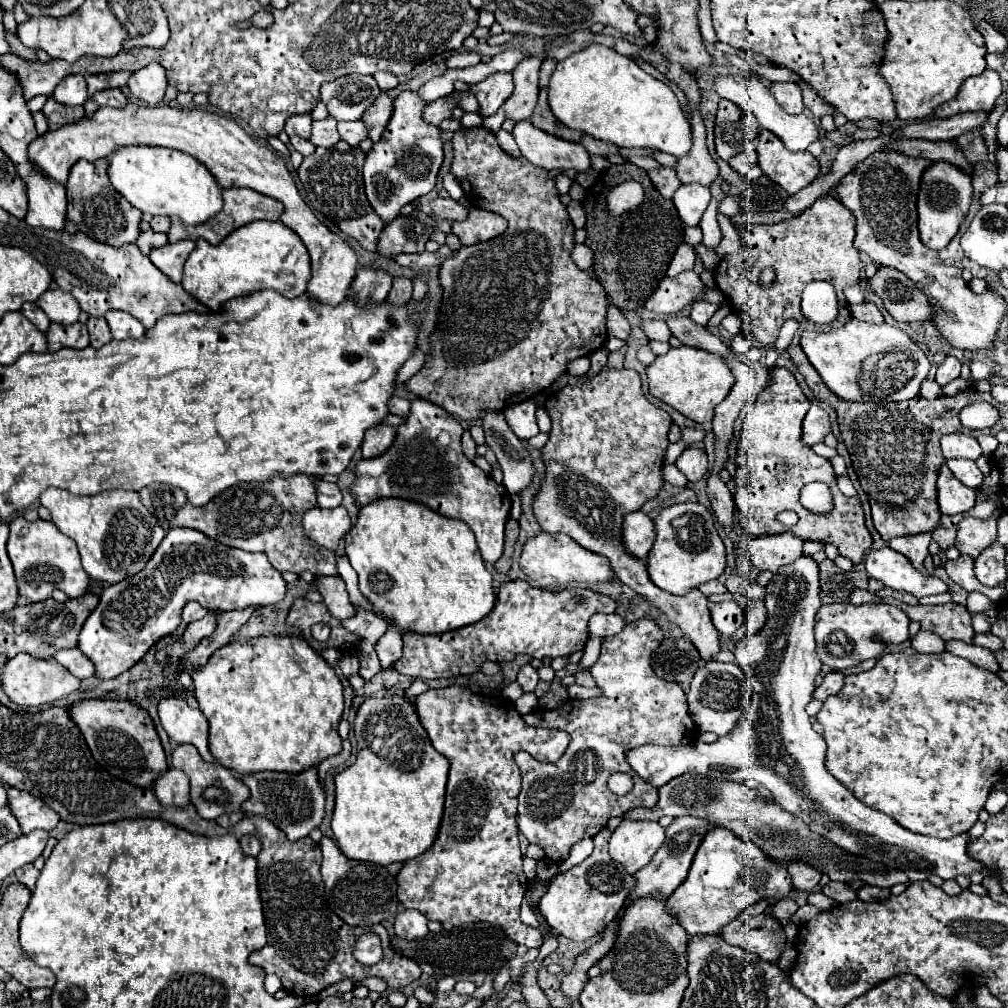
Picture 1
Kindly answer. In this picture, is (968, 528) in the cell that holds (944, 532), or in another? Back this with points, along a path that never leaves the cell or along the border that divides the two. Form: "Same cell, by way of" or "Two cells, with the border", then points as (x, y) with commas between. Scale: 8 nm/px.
Two cells, with the border (955, 545), (958, 533), (958, 526), (959, 523), (964, 519), (964, 515)

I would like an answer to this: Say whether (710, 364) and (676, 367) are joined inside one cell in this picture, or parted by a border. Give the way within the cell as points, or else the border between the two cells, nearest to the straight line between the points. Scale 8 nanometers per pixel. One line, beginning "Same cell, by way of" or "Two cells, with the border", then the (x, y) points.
Same cell, by way of (693, 365)

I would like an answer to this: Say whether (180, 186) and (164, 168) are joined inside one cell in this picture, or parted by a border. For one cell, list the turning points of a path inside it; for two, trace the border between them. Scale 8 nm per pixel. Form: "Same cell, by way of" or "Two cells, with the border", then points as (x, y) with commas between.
Same cell, by way of (172, 178)

